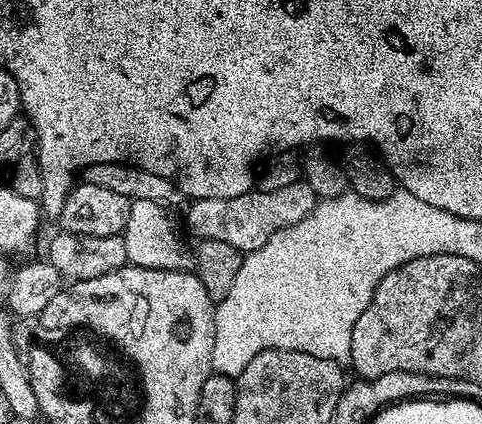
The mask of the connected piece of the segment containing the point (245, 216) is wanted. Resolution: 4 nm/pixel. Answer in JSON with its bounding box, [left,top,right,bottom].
[188,178,318,254]

